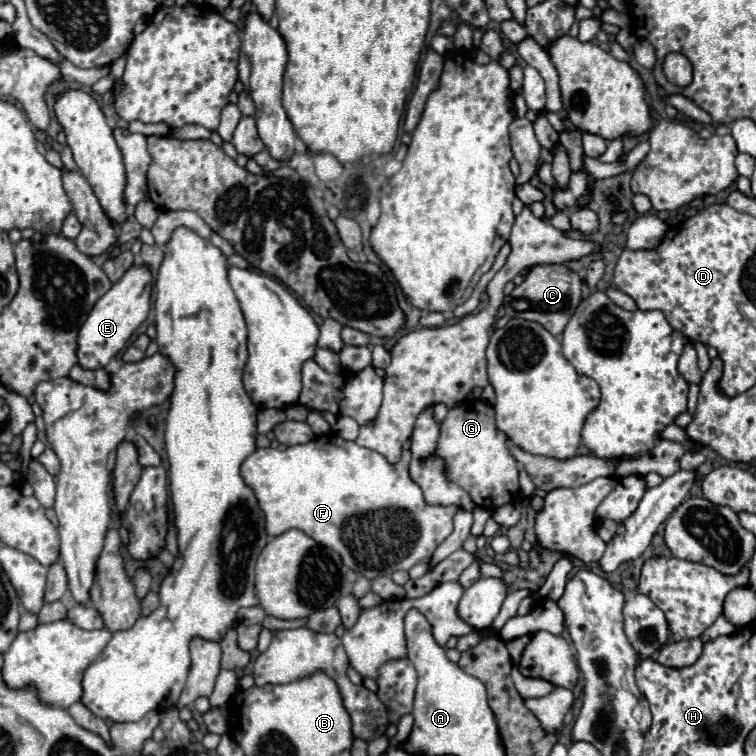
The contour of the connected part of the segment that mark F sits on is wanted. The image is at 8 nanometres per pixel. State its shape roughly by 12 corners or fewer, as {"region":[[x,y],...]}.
{"region":[[329,432],[257,448],[267,536],[373,580],[433,556],[459,508]]}

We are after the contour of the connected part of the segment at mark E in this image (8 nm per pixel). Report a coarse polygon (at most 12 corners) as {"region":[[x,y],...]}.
{"region":[[133,266],[91,308],[77,358],[105,368],[151,308],[151,272]]}

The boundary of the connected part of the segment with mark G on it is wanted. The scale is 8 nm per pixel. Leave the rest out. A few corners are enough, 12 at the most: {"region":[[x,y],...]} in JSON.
{"region":[[495,410],[447,412],[437,454],[475,506],[501,508],[519,466]]}

